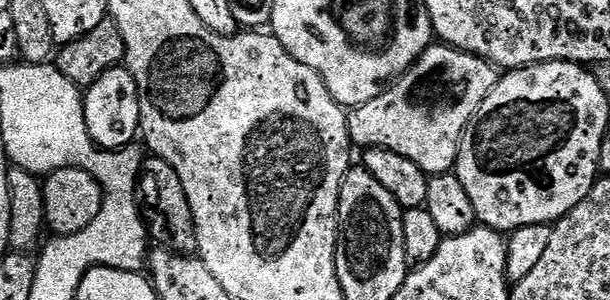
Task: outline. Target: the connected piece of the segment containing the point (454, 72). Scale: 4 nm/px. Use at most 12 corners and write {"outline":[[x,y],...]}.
{"outline":[[432,44],[353,107],[355,147],[449,174],[499,71]]}

